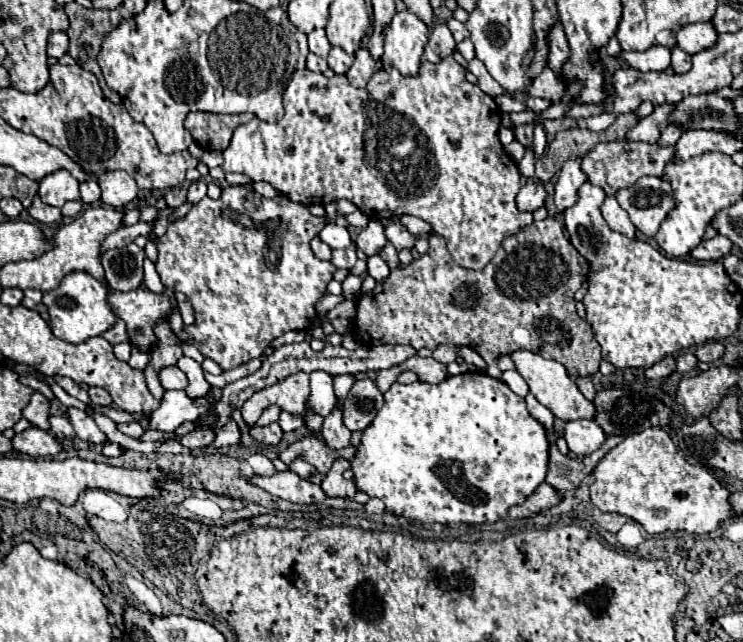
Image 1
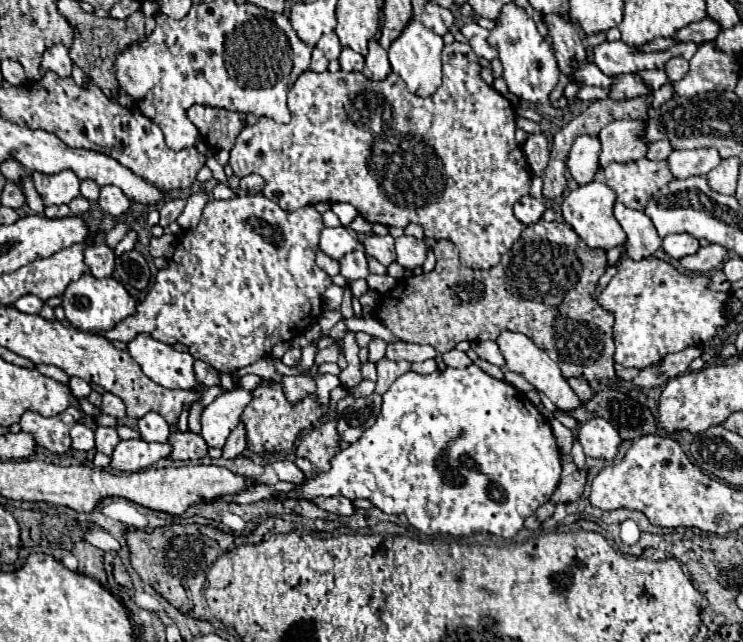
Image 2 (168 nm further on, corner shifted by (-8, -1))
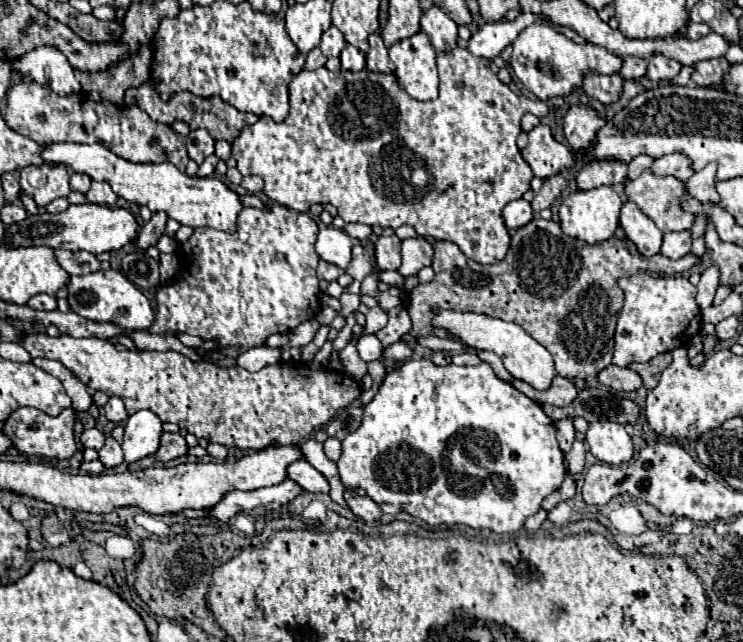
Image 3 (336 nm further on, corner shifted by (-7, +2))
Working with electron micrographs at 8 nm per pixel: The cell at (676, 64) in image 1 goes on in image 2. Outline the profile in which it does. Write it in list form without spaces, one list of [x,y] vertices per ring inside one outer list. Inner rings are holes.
[[[672,58],[668,64],[666,64],[666,74],[672,82],[676,80],[682,80],[686,74],[688,74],[688,60],[684,58]]]

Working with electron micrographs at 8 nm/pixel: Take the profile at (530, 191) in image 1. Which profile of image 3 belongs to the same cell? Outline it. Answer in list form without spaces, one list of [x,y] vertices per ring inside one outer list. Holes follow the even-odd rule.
[[[525,199],[509,201],[503,207],[503,221],[505,221],[509,231],[515,231],[515,229],[527,225],[531,219],[533,219],[533,209]]]

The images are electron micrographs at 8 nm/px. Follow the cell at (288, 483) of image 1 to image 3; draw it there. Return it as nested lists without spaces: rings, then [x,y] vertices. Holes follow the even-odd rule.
[[[345,491],[345,501],[347,501],[347,505],[349,505],[349,509],[357,515],[357,517],[361,517],[361,519],[365,519],[365,521],[379,521],[381,517],[383,517],[383,511],[381,511],[381,505],[379,503],[375,503],[371,497],[359,497],[355,491]]]

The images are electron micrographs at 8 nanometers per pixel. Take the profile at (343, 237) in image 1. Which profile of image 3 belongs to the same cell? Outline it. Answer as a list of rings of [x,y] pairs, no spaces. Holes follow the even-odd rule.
[[[319,225],[315,249],[323,261],[345,271],[347,265],[351,263],[351,245],[353,245],[351,237],[343,229]]]

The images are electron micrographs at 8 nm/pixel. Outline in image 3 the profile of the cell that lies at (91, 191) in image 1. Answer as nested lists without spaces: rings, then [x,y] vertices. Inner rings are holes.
[[[71,173],[71,181],[69,181],[71,189],[73,191],[79,191],[79,193],[87,193],[89,191],[89,185],[91,185],[91,177],[83,175],[83,173]]]

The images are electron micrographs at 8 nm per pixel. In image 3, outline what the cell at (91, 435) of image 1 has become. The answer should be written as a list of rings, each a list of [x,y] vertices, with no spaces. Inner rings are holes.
[[[107,435],[105,447],[99,451],[99,461],[105,465],[105,469],[111,469],[111,467],[117,467],[123,463],[121,445],[111,435]]]

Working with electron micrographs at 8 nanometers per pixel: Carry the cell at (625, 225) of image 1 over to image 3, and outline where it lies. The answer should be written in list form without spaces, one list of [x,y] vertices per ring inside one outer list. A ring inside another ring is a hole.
[[[627,201],[621,207],[619,223],[625,229],[625,235],[637,245],[641,255],[653,257],[655,253],[659,253],[663,233],[635,203]]]

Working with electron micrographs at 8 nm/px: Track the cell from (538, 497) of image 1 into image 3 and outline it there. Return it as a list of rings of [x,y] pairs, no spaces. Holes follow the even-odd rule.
[[[539,509],[535,515],[531,515],[531,517],[525,521],[525,529],[527,529],[527,531],[537,531],[545,519],[547,519],[547,511]]]

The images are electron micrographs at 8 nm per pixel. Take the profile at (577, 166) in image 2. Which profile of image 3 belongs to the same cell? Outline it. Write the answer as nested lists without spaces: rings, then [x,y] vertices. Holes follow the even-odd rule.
[[[583,103],[571,105],[565,115],[565,139],[575,151],[585,151],[591,145],[597,129],[603,125],[605,119],[593,107]]]

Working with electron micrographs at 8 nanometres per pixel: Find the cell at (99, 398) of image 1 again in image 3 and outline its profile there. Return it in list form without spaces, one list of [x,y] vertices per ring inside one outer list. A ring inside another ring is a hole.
[[[111,397],[103,409],[105,409],[105,417],[113,423],[123,423],[129,417],[127,409],[119,397]]]

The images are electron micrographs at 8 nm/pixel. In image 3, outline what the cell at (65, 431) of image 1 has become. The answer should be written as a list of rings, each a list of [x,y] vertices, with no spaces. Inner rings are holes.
[[[85,429],[81,435],[81,441],[85,447],[99,451],[105,445],[105,433],[99,429]]]

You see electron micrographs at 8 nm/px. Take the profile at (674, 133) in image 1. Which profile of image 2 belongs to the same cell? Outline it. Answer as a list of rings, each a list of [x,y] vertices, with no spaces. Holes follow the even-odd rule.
[[[658,140],[658,142],[652,142],[650,148],[648,148],[648,158],[650,160],[666,160],[672,152],[672,146],[668,144],[668,140]]]

